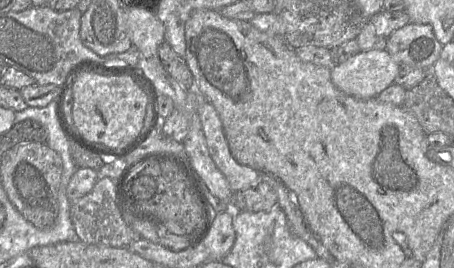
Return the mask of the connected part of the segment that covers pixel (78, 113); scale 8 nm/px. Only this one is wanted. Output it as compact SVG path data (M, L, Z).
M84 72L77 77L72 94L72 123L86 140L109 147L125 148L142 133L149 101L131 77Z

